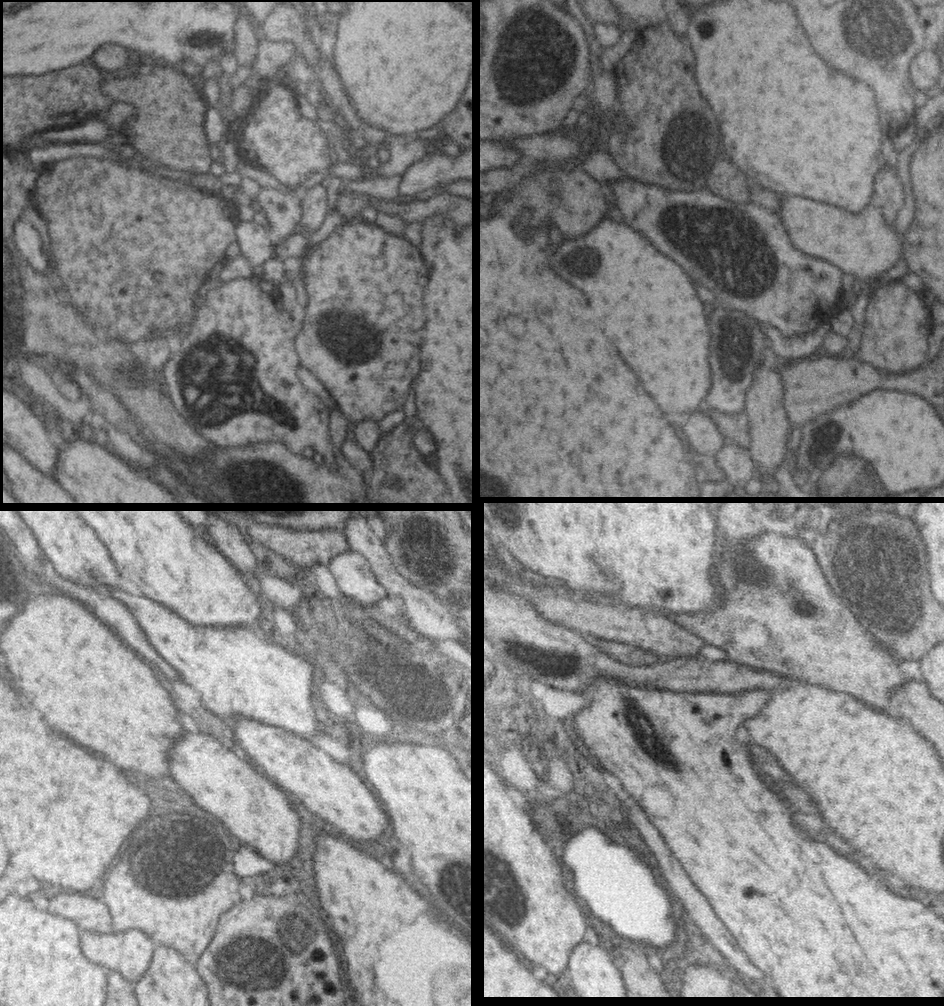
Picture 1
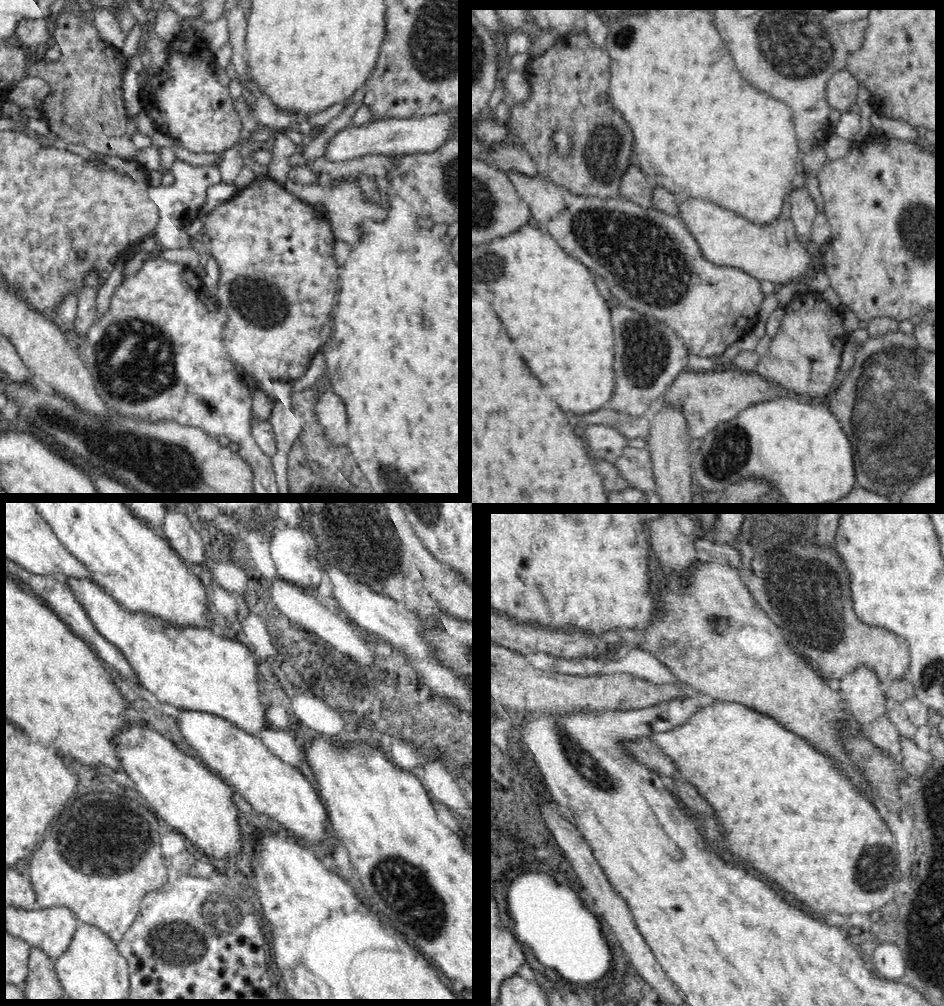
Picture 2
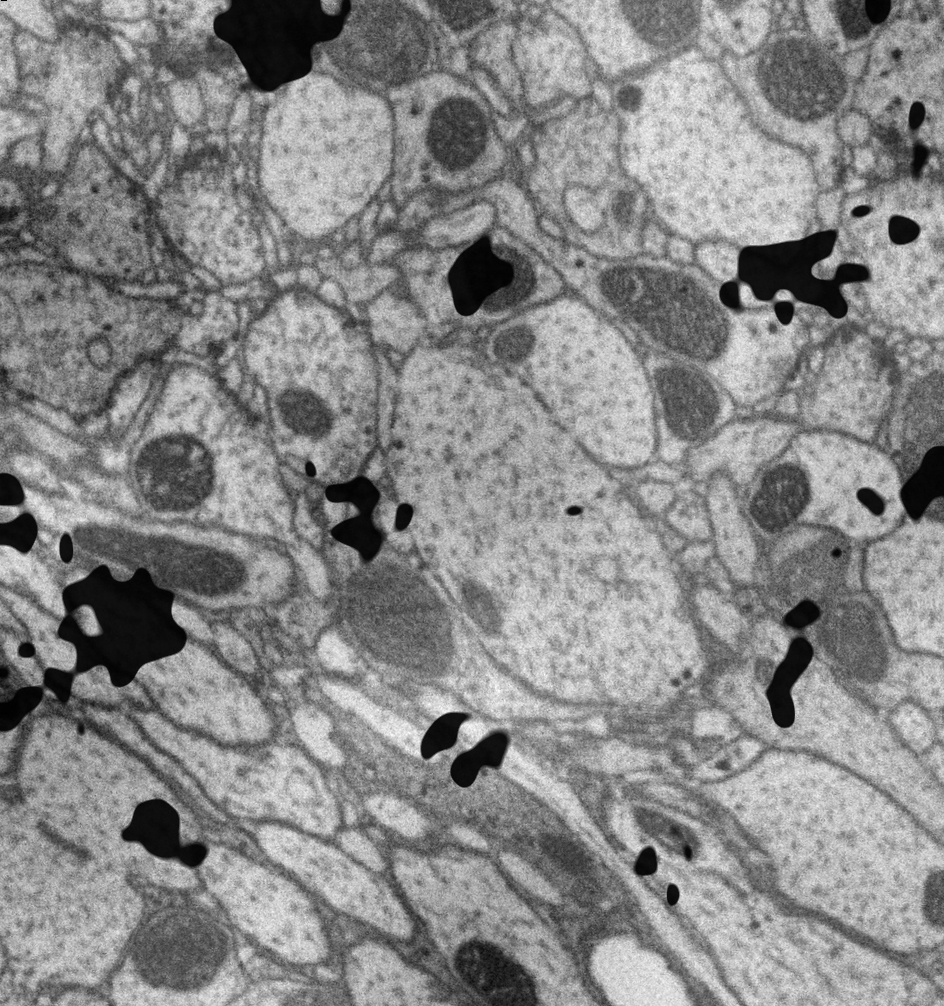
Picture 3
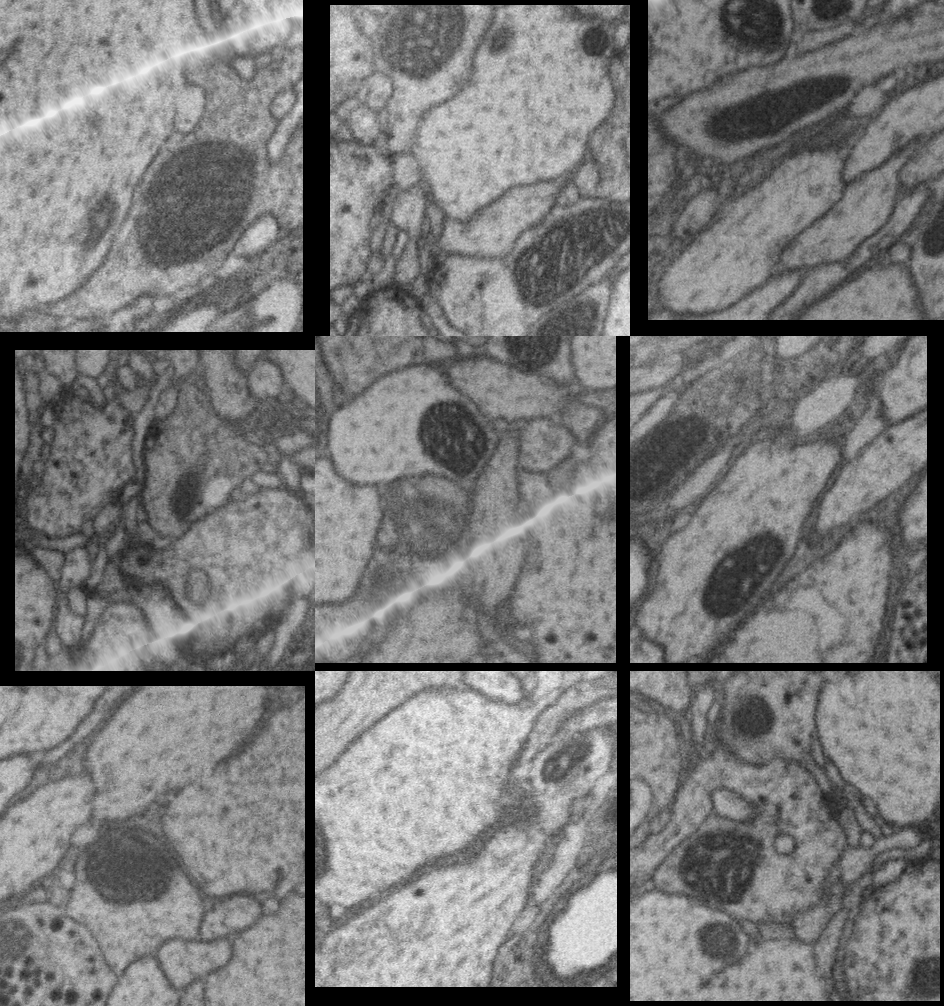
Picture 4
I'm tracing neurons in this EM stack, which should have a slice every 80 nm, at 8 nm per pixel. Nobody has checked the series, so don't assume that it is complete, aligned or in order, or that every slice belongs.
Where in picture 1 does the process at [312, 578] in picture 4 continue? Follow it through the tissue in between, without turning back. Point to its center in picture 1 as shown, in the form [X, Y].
[29, 243]

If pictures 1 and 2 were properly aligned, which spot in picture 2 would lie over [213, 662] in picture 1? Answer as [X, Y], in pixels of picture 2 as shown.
[150, 643]

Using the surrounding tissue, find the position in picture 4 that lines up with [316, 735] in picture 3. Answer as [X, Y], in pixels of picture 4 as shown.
[283, 312]

